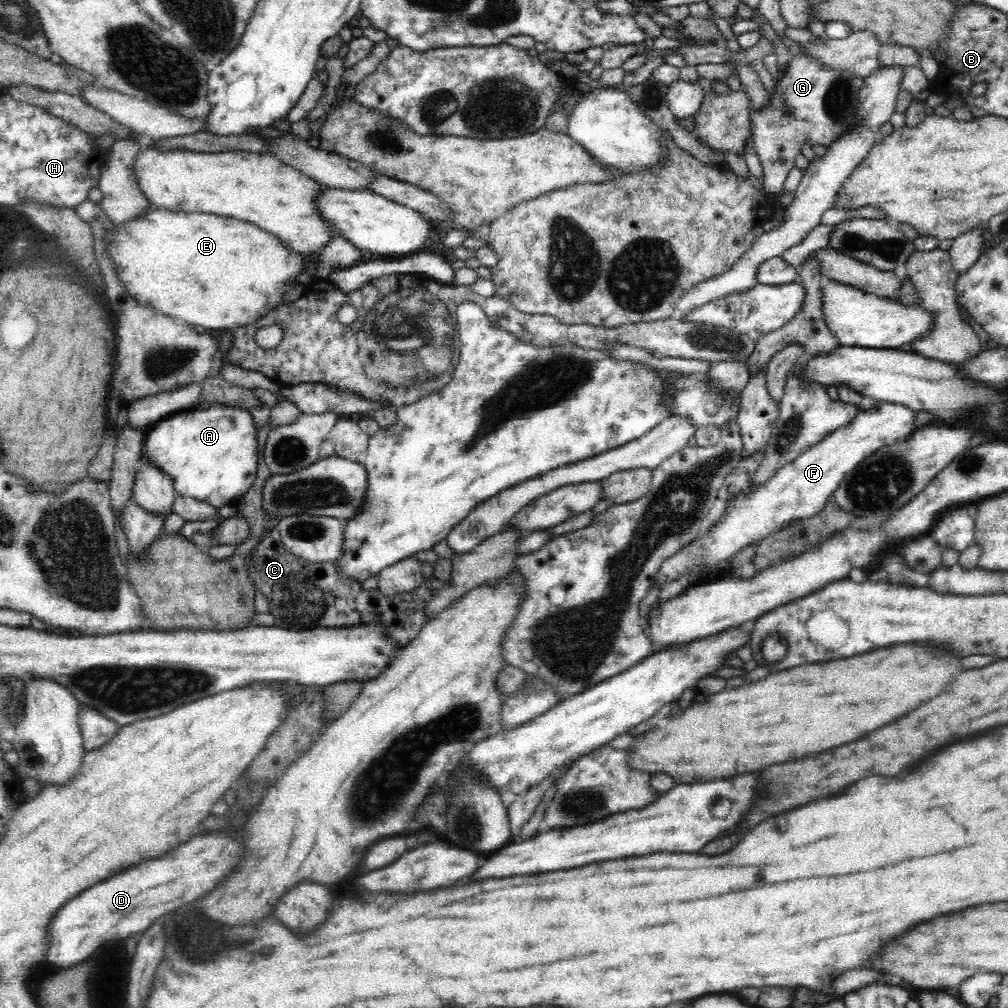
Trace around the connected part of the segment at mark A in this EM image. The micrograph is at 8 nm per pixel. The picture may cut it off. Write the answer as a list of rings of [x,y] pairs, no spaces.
[[[194,406],[157,422],[145,433],[142,458],[172,479],[177,495],[196,498],[216,508],[237,504],[248,492],[256,476],[258,440],[256,426],[247,410],[240,407],[202,409]]]

